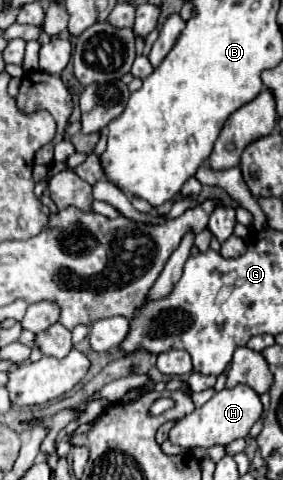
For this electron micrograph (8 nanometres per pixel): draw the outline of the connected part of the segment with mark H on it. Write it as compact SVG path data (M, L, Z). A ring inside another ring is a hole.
M239 384L233 390L223 388L221 392L215 392L207 404L195 408L191 414L181 418L169 432L169 440L183 448L209 448L217 444L223 446L237 438L245 438L253 428L253 424L261 418L261 414L263 414L263 404L253 388L245 384Z

